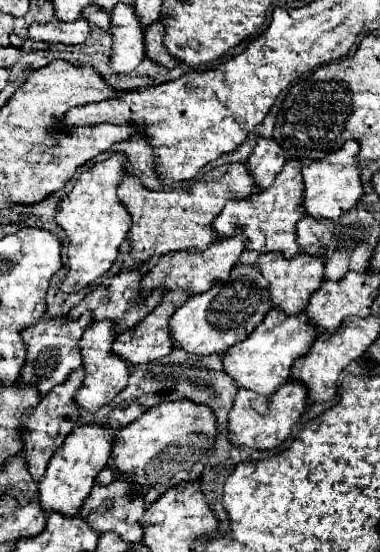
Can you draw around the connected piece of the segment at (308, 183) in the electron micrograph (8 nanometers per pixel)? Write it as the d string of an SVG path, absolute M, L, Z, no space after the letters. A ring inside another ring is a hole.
M348 140L340 150L328 154L322 160L312 162L310 166L304 166L304 208L314 218L330 218L336 220L344 212L348 212L356 202L360 202L364 190L362 190L362 170L358 162L360 146L356 140Z

